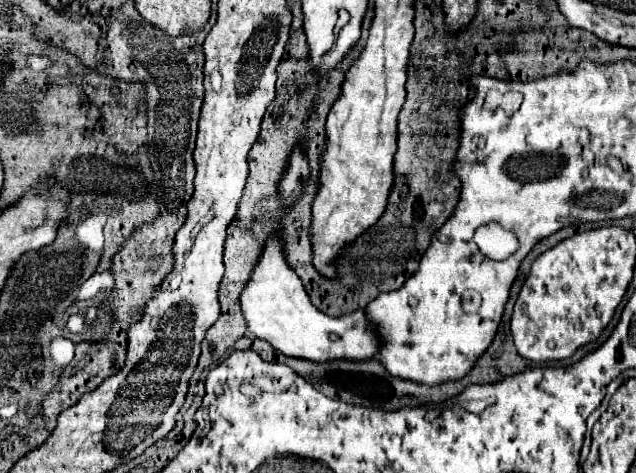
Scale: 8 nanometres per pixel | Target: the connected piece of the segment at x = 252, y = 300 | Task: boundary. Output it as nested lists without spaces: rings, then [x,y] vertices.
[[[278,232],[268,238],[266,248],[256,264],[256,270],[240,296],[240,304],[248,330],[260,340],[272,344],[284,356],[302,358],[310,362],[328,362],[370,360],[380,352],[380,332],[378,326],[368,320],[366,310],[356,310],[348,316],[332,318],[312,306],[302,286],[302,280],[286,264],[284,246]]]

